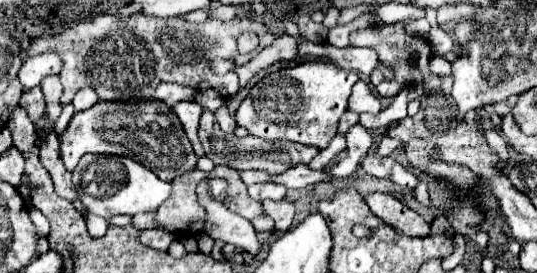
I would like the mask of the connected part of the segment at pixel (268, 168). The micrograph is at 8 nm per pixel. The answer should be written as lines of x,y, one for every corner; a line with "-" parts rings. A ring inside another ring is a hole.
210,110
202,112
202,120
198,126
198,138
204,146
206,156
214,164
226,164
226,166
232,166
240,172
242,170
262,170
268,174
282,174
296,164
308,164
316,154
320,154
320,150
314,146
304,146
304,144
294,144
294,142
266,142
266,140
254,138
254,136
238,138
236,134
226,136
220,130
220,126
218,126
218,122

